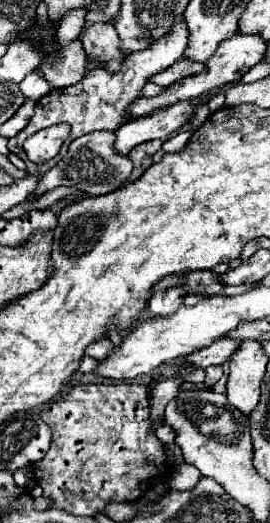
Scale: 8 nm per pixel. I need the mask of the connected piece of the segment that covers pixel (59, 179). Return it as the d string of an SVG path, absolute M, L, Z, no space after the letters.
M92 132L92 134L86 134L86 136L78 138L76 142L72 142L68 148L68 154L40 178L36 192L32 192L32 196L28 200L48 192L56 186L70 186L88 196L102 196L102 194L122 188L128 182L134 164L130 162L128 156L116 154L114 140L116 140L116 132Z

